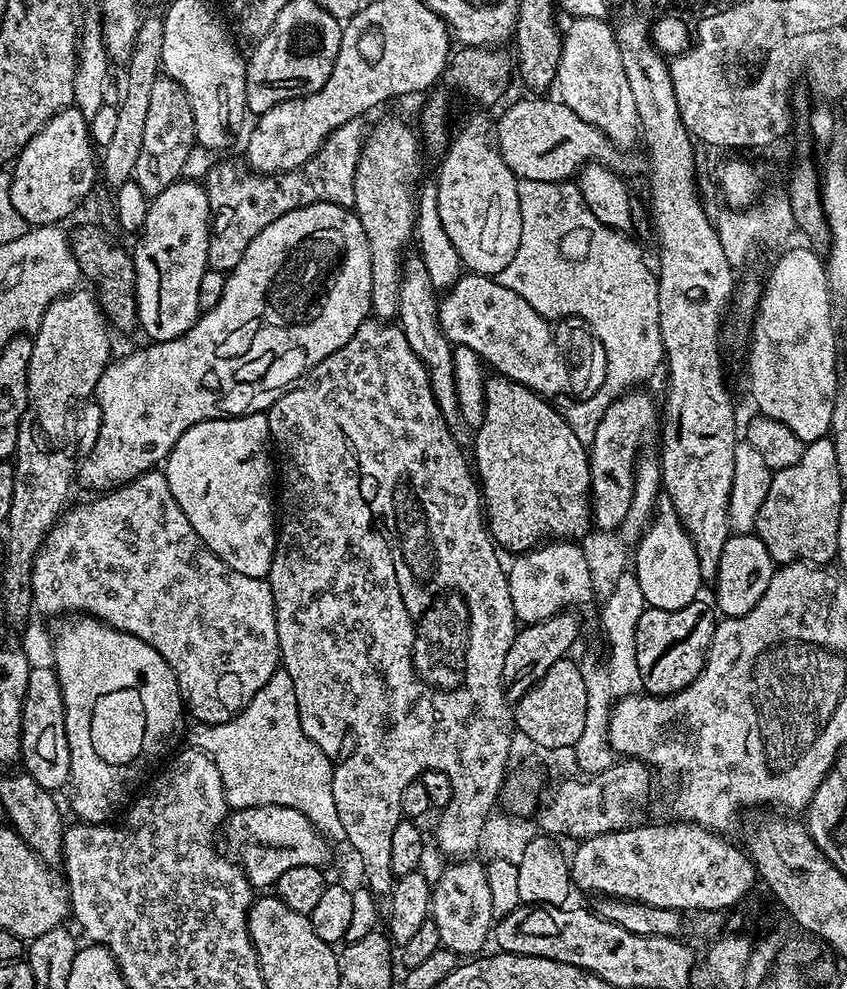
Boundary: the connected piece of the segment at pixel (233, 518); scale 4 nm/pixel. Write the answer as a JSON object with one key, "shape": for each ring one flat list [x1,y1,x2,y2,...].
{"shape":[[251,412,249,416,230,416,226,420,203,420,194,426,190,426,190,430,186,430,186,434,182,434,182,438,178,438,178,442,172,448,172,453,162,465,162,471,168,485,170,486,170,494,174,494,174,502,178,502,178,506,182,506,182,514,186,514,186,518,190,518,190,526,194,533,195,539,200,540,205,549,213,552,218,559,226,562,226,566,230,566,234,570,238,570,238,574,246,574,250,578,258,578,259,580,267,577,272,559,276,553,276,533,278,531,278,516,274,511,274,468,268,465,268,448,270,452,270,437,268,435,268,417,263,412]]}

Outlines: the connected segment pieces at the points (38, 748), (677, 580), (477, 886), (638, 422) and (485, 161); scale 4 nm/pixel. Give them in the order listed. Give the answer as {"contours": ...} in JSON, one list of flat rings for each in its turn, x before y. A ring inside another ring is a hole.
{"contours":[[[29,667,26,694,22,706,22,730,20,731,20,760,24,764,23,771,38,786,49,790,57,790,69,783,70,746,66,742,66,714,62,686,56,677,56,669]],[[664,498,657,503,654,519,644,529,644,534,635,548,634,573,647,607,678,610,682,606,691,604,701,595,702,581,698,554,694,554,694,542,690,540,690,534,682,526,671,500]],[[464,858,449,864,452,865,434,880,430,919,438,926,443,947,449,948,457,957,472,958,485,951,484,943,487,940,489,943,494,928,488,869,476,858]],[[629,390,617,398,596,421,596,433,590,445,588,465,592,479,592,518,599,531,615,533,630,510,634,494,636,465,644,439,658,424,658,404,644,390]],[[472,116,460,128,460,133,453,135,448,142,448,150,444,153,439,161,440,174,435,177,438,186,438,215,442,220,442,227,446,230,447,237,454,244,454,248,460,255,460,263,469,272,477,272,480,276,499,277,502,270,506,270,508,263,514,258,514,254,518,250,518,242,522,238,522,210,518,206,518,178,510,170,510,166,506,166,504,159,500,157,500,151,497,150,494,143,494,128,484,116]]]}

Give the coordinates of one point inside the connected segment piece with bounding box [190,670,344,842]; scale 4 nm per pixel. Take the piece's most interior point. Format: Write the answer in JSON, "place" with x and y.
{"place":[265,758]}

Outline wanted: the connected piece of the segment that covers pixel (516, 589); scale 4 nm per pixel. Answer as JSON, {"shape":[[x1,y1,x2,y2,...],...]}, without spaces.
{"shape":[[544,542,531,552,521,552,511,565,507,565,510,602,514,602,514,614,521,625,537,624,546,618,568,610,571,604,588,604,594,600,590,569,586,564,581,545,576,542]]}

